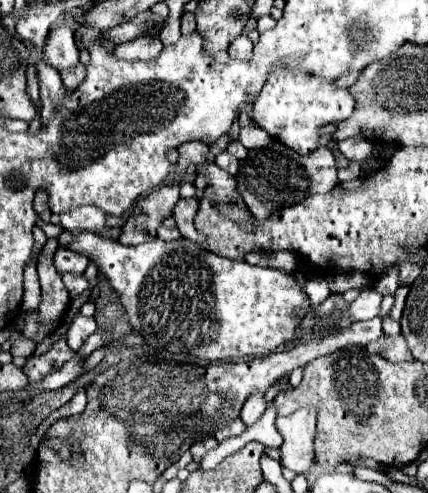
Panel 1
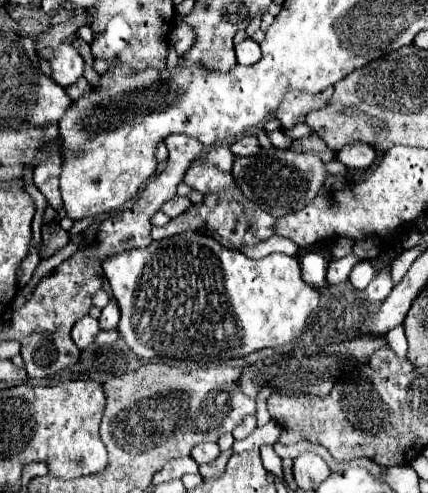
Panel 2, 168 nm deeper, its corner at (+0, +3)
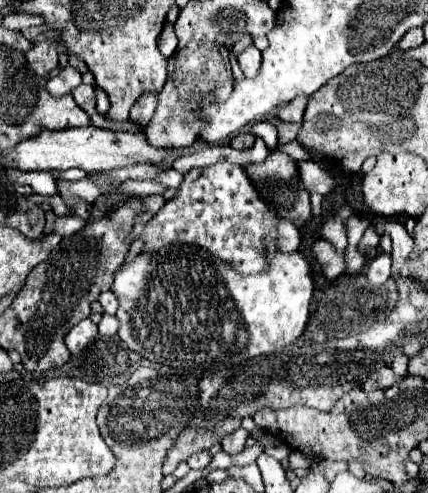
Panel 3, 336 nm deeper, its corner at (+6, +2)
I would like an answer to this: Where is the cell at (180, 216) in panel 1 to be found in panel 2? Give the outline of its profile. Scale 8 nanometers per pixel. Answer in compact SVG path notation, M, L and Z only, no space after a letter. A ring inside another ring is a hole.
M173 197L171 201L167 201L167 205L163 205L163 213L167 213L171 219L179 217L183 211L187 211L193 203L189 201L189 197Z

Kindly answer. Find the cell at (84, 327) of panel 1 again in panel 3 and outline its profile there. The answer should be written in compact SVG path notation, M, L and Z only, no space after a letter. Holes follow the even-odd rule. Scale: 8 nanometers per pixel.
M89 318L81 320L77 326L71 328L71 332L65 336L65 344L71 354L81 352L93 338L97 336L97 324L93 324Z

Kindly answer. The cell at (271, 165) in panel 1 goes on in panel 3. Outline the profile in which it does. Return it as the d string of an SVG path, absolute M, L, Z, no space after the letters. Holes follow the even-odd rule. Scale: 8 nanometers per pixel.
M275 150L267 156L263 164L249 164L245 166L249 178L255 182L257 190L265 198L265 202L281 216L293 222L307 222L311 218L311 202L309 202L309 192L301 186L299 176L297 176L297 164L293 158L287 154Z

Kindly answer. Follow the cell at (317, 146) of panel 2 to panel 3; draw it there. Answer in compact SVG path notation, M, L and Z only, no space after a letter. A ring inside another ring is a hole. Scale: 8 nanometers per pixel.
M269 118L267 122L271 122L279 130L279 144L287 144L287 142L295 140L297 132L301 128L301 124L297 124L297 122L285 122L279 118Z

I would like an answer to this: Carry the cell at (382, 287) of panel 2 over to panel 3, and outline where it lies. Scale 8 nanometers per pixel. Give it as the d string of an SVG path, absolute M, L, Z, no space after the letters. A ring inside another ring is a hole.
M379 252L371 262L369 262L369 268L367 268L367 280L371 284L383 284L391 274L391 254L385 254L385 252Z

